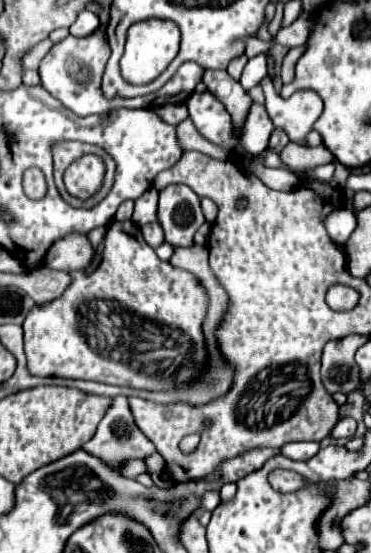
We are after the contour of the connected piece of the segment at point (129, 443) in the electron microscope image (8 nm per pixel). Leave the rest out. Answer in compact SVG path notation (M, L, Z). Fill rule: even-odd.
M115 397L113 399L113 405L109 407L107 415L99 423L97 433L81 449L87 451L89 455L95 455L95 457L103 459L103 463L111 465L111 469L115 469L115 471L119 471L119 467L127 459L147 459L151 453L155 453L155 445L143 435L143 431L139 431L139 427L133 421L127 397Z

